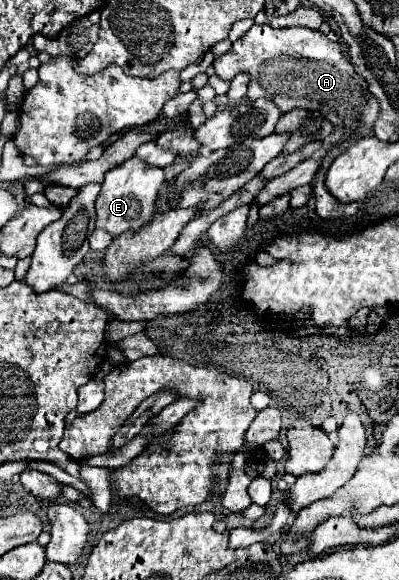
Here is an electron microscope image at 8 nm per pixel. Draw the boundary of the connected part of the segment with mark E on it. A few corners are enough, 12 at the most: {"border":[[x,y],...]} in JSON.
{"border":[[136,157],[110,169],[96,229],[112,237],[154,219],[162,169]]}

